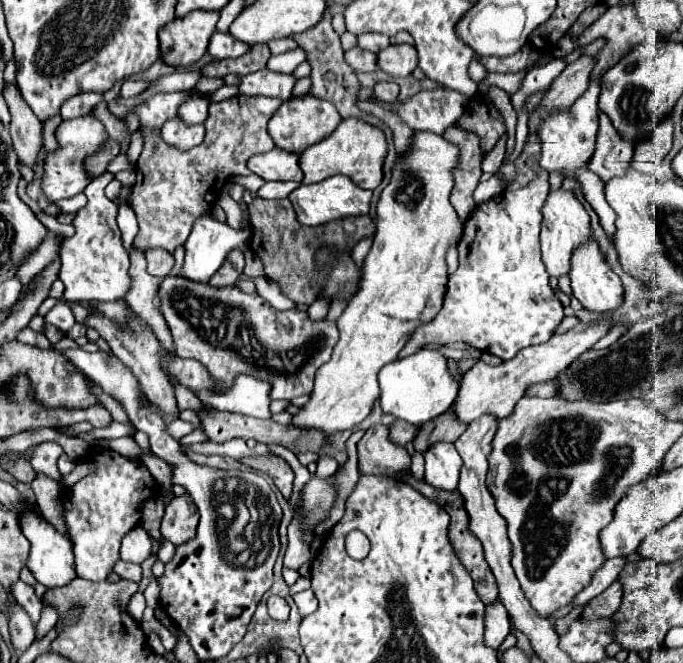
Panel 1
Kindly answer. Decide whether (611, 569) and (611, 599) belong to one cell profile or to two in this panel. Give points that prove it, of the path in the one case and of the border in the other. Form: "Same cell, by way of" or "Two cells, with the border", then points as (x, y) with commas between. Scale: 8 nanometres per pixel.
Two cells, with the border (585, 605), (601, 595), (606, 588), (609, 588), (617, 580)

